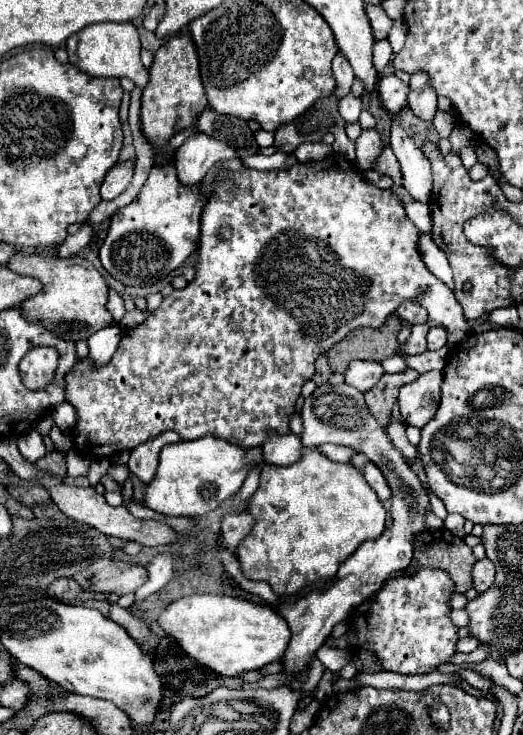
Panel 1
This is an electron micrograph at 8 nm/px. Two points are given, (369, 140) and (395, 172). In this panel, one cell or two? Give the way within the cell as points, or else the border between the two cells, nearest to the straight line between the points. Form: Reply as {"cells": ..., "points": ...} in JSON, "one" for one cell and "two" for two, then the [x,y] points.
{"cells":"two","points":[[373,170],[374,160],[377,159],[377,157],[381,154],[382,144]]}

